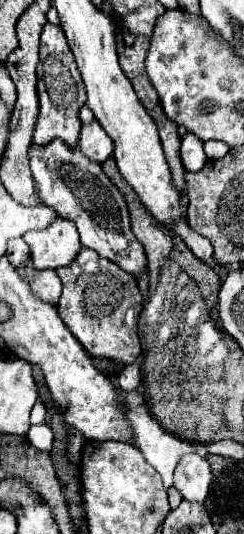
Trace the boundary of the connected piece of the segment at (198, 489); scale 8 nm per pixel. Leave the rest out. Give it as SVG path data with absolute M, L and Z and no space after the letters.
M183 454L175 468L175 488L187 502L203 502L209 494L213 474L209 462L199 454Z

